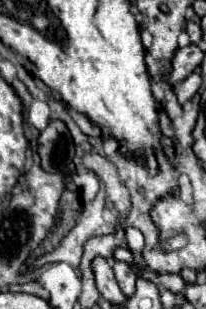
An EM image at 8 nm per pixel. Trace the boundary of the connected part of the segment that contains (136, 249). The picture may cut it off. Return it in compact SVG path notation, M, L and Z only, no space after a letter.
M127 226L125 228L125 240L127 240L127 246L131 248L135 260L141 258L141 250L143 250L143 234L139 228L133 228L133 226Z

